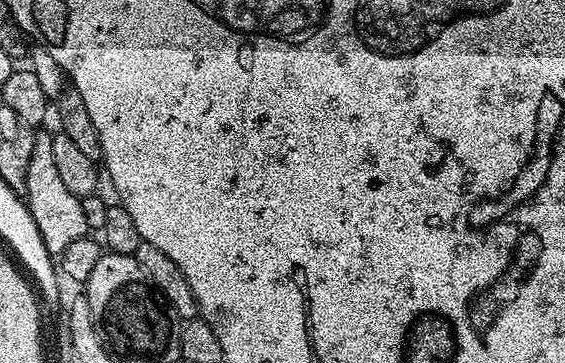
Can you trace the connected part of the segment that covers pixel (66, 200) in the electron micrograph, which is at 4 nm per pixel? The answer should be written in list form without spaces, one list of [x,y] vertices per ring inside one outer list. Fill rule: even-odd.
[[[44,133],[36,135],[34,149],[30,153],[30,165],[26,169],[26,193],[22,198],[28,206],[30,216],[34,217],[34,222],[38,225],[38,233],[42,235],[46,249],[53,257],[59,257],[73,241],[85,238],[90,228],[82,214],[80,198],[70,193],[70,189],[66,189],[61,175],[58,174],[52,152],[52,135],[42,134]]]

